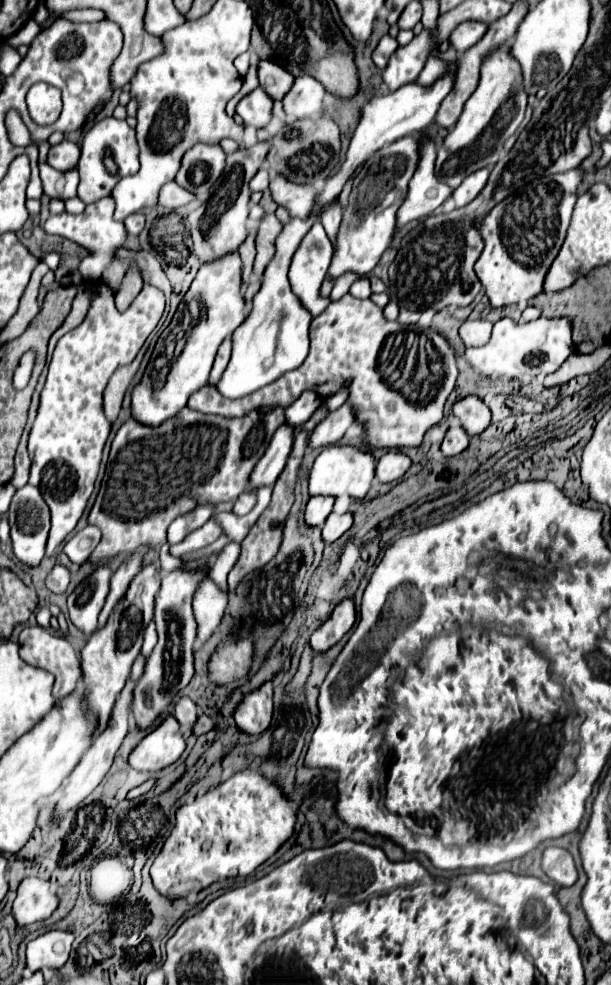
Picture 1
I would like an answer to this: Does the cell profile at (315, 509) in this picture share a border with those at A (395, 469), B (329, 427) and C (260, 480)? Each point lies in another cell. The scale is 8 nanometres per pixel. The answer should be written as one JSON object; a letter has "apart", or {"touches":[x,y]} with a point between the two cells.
{"A":"apart","B":"apart","C":"apart"}

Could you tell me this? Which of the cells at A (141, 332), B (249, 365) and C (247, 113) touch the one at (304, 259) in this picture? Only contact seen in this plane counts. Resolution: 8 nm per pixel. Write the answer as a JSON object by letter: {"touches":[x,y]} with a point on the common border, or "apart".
{"A":"apart","B":{"touches":[288,273]},"C":"apart"}

